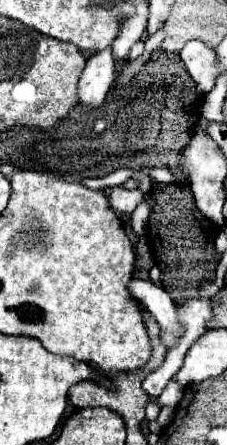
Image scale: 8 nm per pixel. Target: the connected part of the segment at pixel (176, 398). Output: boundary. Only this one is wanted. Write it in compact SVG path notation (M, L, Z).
M171 380L165 386L165 390L161 392L161 396L157 398L157 404L159 406L177 406L181 402L181 398L183 398L183 386L179 382Z

